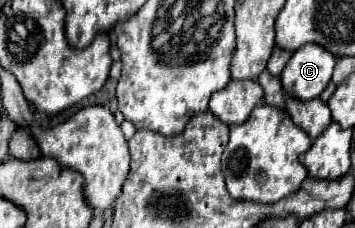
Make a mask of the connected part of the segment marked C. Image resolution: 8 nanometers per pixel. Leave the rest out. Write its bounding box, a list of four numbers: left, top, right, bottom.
[280,43,334,101]

